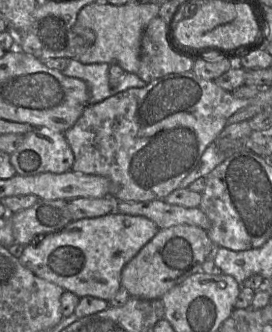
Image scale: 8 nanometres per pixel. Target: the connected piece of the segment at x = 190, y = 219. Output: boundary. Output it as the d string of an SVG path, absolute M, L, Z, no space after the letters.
M164 200L124 202L119 201L115 211L132 216L143 216L153 221L159 229L176 225L192 225L208 231L211 227L208 217L199 209L171 205Z

